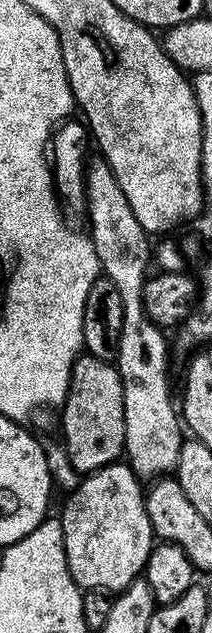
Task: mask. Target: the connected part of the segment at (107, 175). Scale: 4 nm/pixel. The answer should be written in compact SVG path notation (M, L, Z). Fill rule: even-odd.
M97 158L98 160L91 159L86 165L86 203L84 205L84 212L90 215L90 228L88 227L88 235L94 249L96 250L96 258L102 264L102 271L108 278L112 278L112 282L116 285L116 290L120 290L120 299L124 301L124 330L120 330L120 346L118 347L118 358L116 367L122 385L124 386L124 442L126 443L126 451L124 453L125 459L128 461L132 471L136 473L143 481L150 482L155 478L161 478L167 474L173 473L178 455L180 454L180 446L184 439L184 424L180 419L179 409L170 401L170 376L166 373L166 348L168 352L168 336L163 329L150 320L149 314L146 313L144 302L142 301L142 291L145 288L148 279L148 271L146 267L151 267L152 264L152 240L148 233L144 230L144 226L140 226L140 222L136 222L136 214L132 214L132 206L128 206L128 198L124 198L124 190L120 190L120 182L116 182L116 174L112 170L112 166L105 158Z

